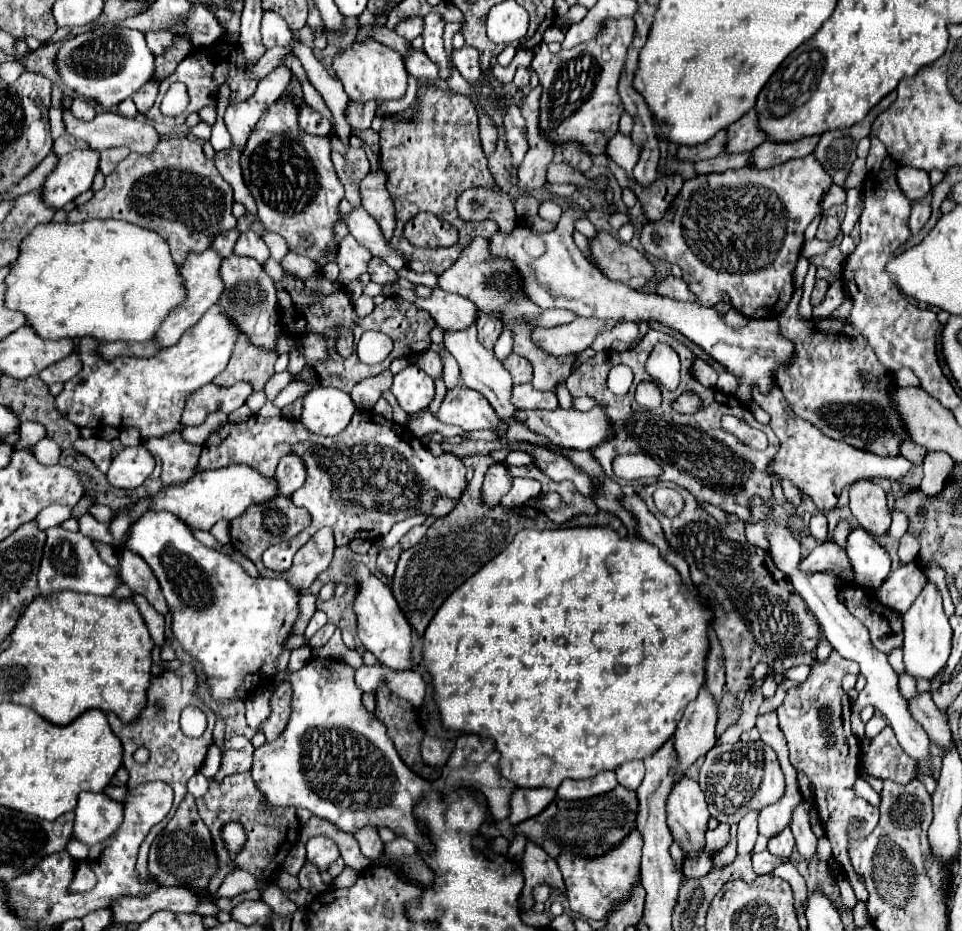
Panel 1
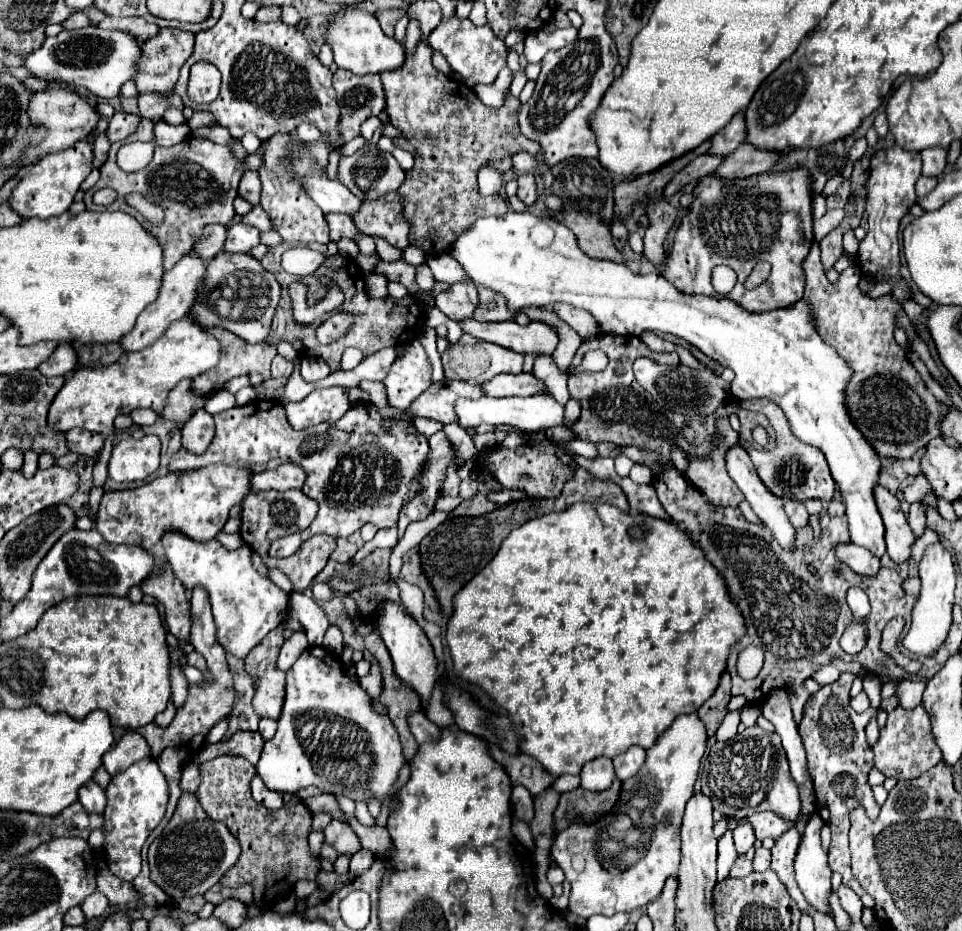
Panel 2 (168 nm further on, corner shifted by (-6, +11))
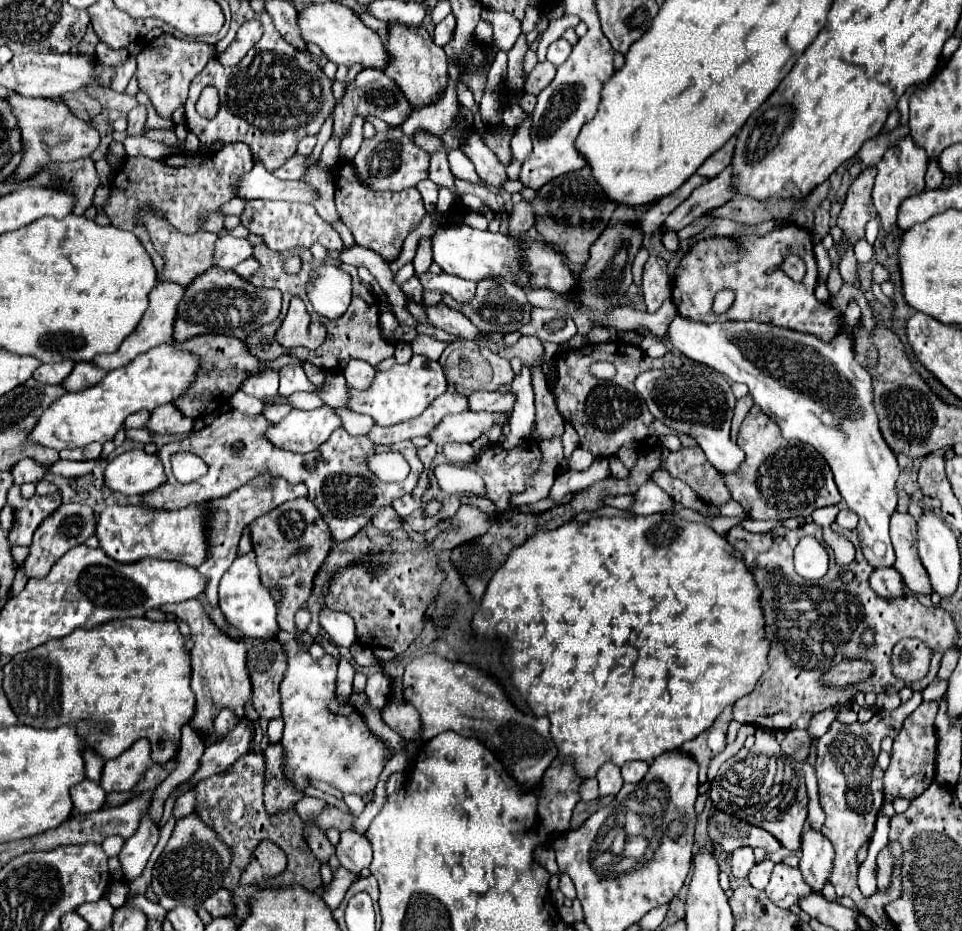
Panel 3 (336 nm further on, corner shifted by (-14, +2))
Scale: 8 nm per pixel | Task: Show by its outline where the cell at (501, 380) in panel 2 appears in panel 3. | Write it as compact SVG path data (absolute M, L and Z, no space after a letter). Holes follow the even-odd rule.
M479 391L479 393L469 395L471 411L513 411L513 407L515 407L515 395L511 391L507 391L503 395L499 391Z

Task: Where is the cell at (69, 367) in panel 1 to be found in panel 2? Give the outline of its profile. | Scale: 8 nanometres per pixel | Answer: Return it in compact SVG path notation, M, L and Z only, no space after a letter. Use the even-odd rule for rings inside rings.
M59 344L55 352L37 366L43 376L65 376L77 366L77 354L71 344Z

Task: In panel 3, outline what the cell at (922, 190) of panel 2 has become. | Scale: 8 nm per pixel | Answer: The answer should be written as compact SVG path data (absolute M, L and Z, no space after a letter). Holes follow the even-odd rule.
M929 159L929 167L927 167L927 177L925 177L925 189L939 189L943 183L943 171L937 165L937 159Z

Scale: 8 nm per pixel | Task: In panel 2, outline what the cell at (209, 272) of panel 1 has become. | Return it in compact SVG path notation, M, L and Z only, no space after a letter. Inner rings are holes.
M183 256L183 260L179 260L171 270L167 270L163 274L163 282L161 282L161 290L155 302L151 302L137 318L135 326L131 332L127 332L119 344L125 352L133 352L133 350L143 350L145 346L149 346L153 340L157 340L171 322L181 320L183 316L187 316L191 304L195 302L195 288L199 288L199 284L203 282L203 272L205 272L207 264L205 260L199 260L197 256Z

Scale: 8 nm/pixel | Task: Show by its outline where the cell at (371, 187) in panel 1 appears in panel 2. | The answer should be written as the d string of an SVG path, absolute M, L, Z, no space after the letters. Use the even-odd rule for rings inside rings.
M365 142L365 146L359 148L353 156L343 156L339 160L337 172L339 172L337 180L361 200L373 200L387 192L393 192L405 180L405 170L399 166L395 156L391 152L383 152L375 142Z

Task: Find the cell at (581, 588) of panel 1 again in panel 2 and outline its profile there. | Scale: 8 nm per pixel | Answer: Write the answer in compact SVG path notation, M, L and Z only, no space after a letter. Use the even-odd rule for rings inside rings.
M571 504L567 510L563 512L551 512L547 516L541 516L541 518L535 518L535 520L529 520L527 524L515 528L515 532L511 532L503 544L501 544L501 550L495 554L495 558L491 560L491 564L487 564L487 568L483 568L483 572L479 572L475 576L475 580L471 580L471 584L467 584L467 588L463 588L463 592L459 592L459 600L455 600L455 612L453 616L449 618L449 624L447 624L447 644L449 644L449 650L451 650L451 658L453 658L453 664L455 664L455 672L467 680L467 682L475 682L479 686L483 686L483 690L501 706L505 706L509 710L509 716L513 720L513 724L521 724L517 726L517 732L521 736L525 736L525 740L521 742L521 750L525 754L531 754L533 758L537 758L547 772L551 772L553 776L563 776L563 774L579 774L583 764L597 758L597 756L609 756L609 758L615 758L619 754L623 754L629 746L637 744L641 748L651 748L651 744L655 744L657 736L661 732L665 732L673 720L679 716L679 714L691 714L695 710L701 708L701 704L713 696L713 692L717 690L719 686L719 678L723 676L725 668L727 668L727 658L729 658L729 652L731 648L745 636L747 632L747 626L745 626L745 620L741 616L741 610L737 604L733 604L729 592L727 592L727 584L723 580L723 576L717 572L717 568L705 558L703 550L691 540L691 536L685 532L685 530L679 530L675 522L667 522L667 520L661 520L661 518L653 518L653 516L647 516L647 514L625 514L621 512L619 508L615 506L609 506L609 504Z

